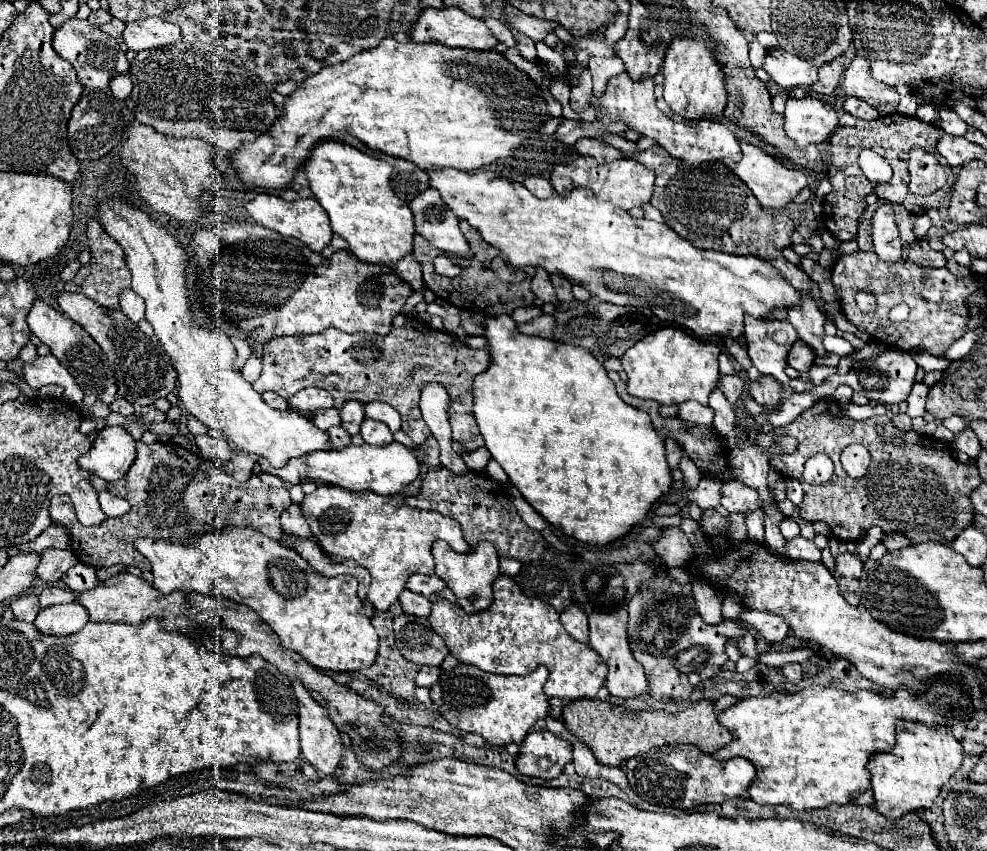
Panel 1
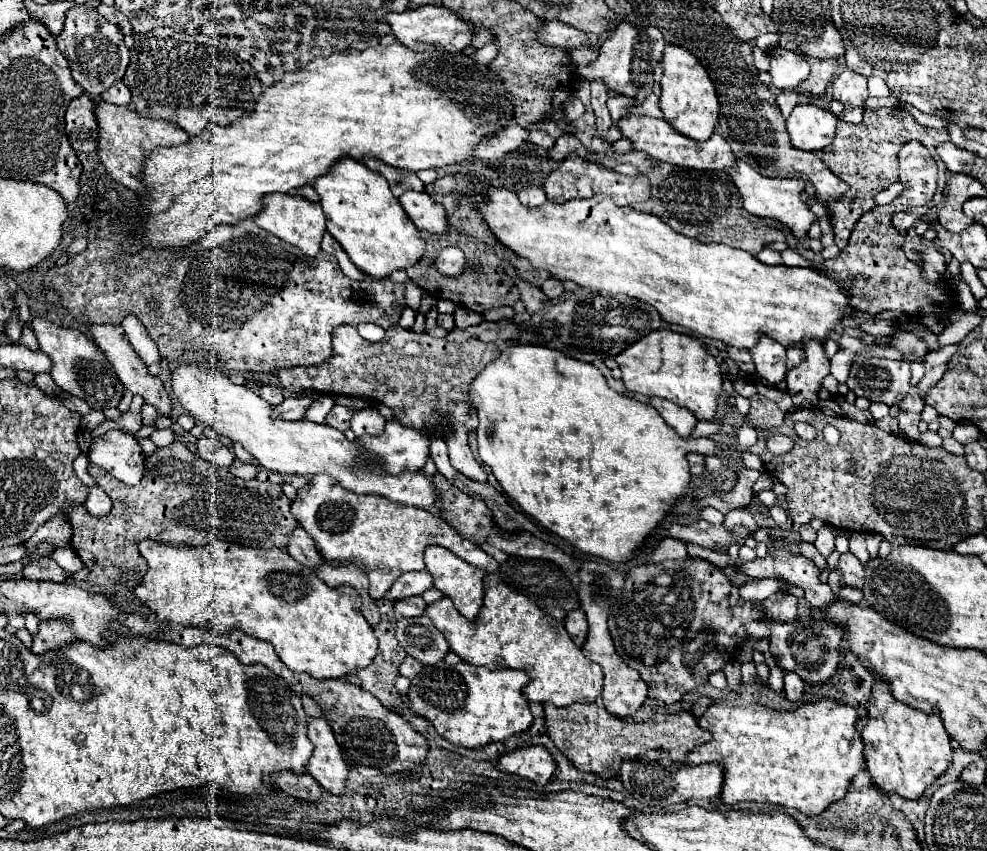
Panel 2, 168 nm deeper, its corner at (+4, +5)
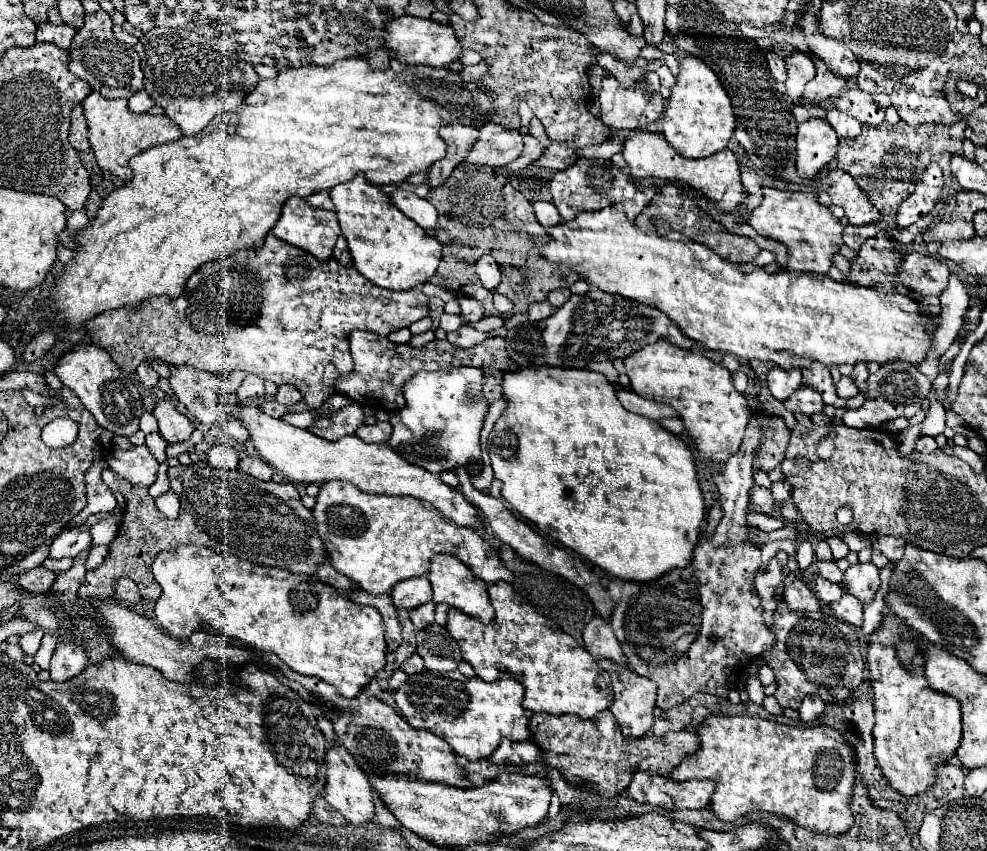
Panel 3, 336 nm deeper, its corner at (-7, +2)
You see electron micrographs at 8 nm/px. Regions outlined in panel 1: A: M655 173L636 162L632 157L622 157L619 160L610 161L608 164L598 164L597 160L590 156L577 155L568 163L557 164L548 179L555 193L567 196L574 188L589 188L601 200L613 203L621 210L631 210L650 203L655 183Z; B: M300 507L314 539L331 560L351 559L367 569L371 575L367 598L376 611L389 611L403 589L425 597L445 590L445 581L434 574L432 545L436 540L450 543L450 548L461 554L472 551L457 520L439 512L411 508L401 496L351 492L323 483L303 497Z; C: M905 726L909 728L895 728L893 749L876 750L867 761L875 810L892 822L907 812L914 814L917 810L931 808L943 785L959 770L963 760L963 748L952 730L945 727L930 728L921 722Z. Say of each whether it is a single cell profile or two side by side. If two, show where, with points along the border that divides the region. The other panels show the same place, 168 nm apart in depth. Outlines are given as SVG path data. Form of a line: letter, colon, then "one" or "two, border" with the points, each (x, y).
A: one
B: two, border (433, 573), (413, 573), (406, 580), (405, 588)
C: one

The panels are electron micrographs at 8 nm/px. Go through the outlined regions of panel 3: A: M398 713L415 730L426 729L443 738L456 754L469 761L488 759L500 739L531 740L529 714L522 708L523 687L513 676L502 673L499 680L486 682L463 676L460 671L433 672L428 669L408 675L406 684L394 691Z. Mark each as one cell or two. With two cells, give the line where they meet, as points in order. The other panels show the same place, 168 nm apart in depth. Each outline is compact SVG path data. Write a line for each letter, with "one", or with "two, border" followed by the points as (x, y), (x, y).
A: one

